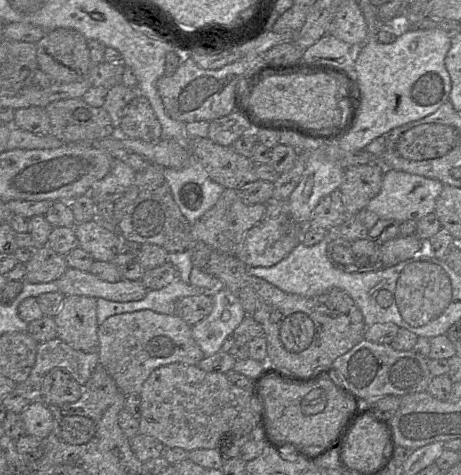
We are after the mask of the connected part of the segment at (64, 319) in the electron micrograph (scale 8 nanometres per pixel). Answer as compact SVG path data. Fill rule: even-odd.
M67 295L53 318L58 338L74 349L99 352L96 298Z

